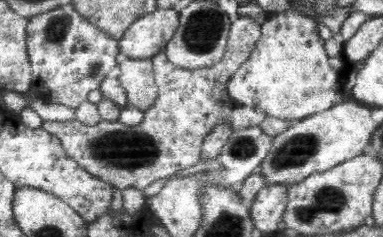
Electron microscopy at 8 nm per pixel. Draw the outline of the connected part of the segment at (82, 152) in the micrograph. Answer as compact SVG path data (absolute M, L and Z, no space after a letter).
M239 17L231 22L229 38L227 38L226 54L223 54L222 62L215 66L198 70L183 70L169 62L164 52L155 54L151 58L156 85L158 86L158 97L155 102L144 111L144 118L138 126L126 126L121 122L108 122L102 120L96 126L88 126L80 121L68 122L44 121L42 130L53 134L62 142L63 149L69 158L75 159L89 173L99 177L115 189L147 188L156 180L169 177L179 170L195 166L200 161L202 145L205 138L213 131L219 123L229 123L234 130L244 129L251 126L259 126L267 117L263 110L253 108L242 108L239 103L228 93L228 82L232 74L246 61L249 60L258 40L262 37L261 24L249 17Z

